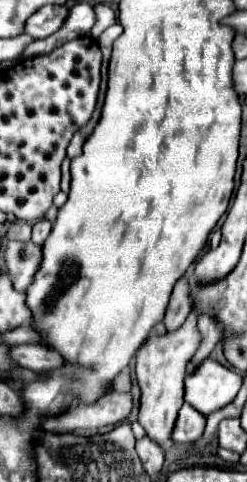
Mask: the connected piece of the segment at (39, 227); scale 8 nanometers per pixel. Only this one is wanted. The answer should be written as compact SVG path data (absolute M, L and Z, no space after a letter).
M48 219L36 221L36 223L32 225L32 241L42 247L44 241L46 241L46 237L50 235L50 229L52 229L52 223L50 223Z

